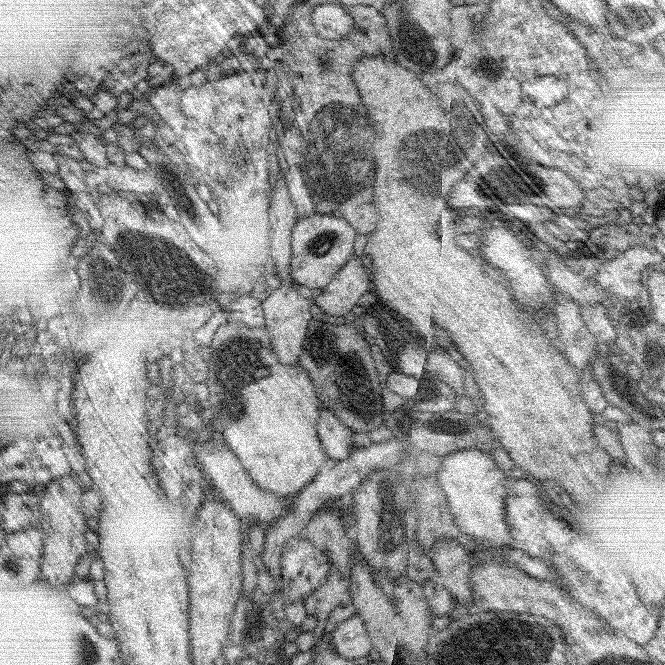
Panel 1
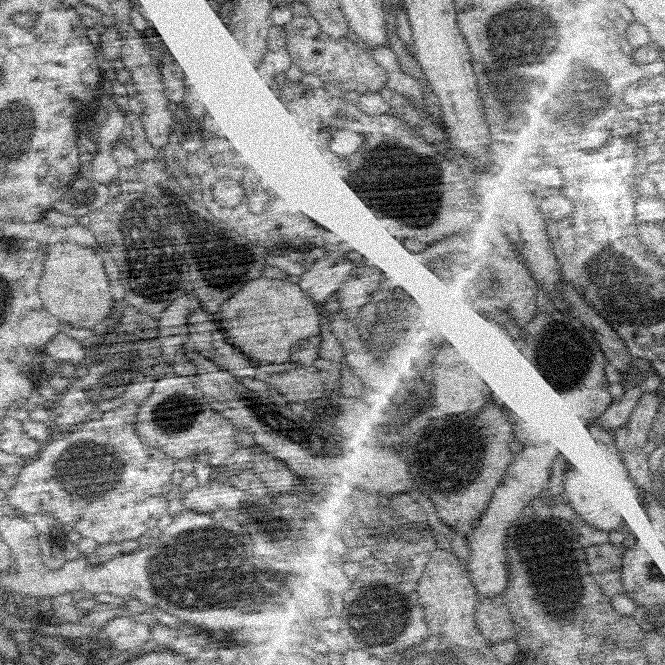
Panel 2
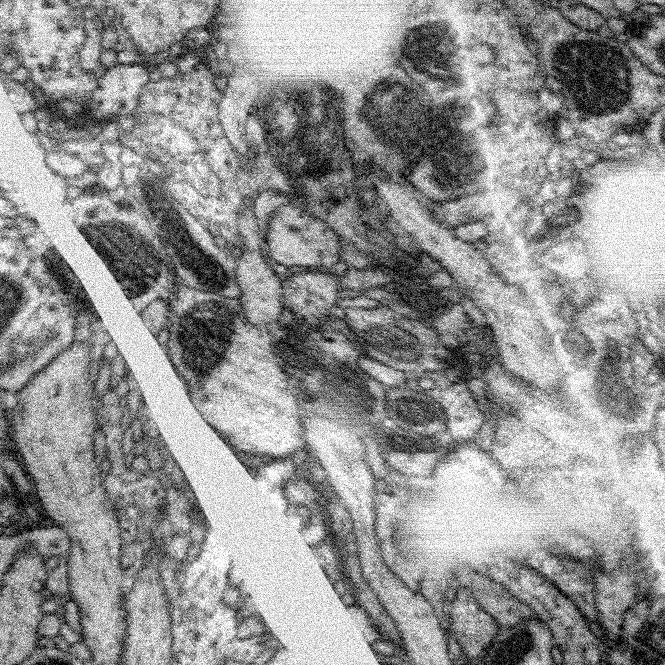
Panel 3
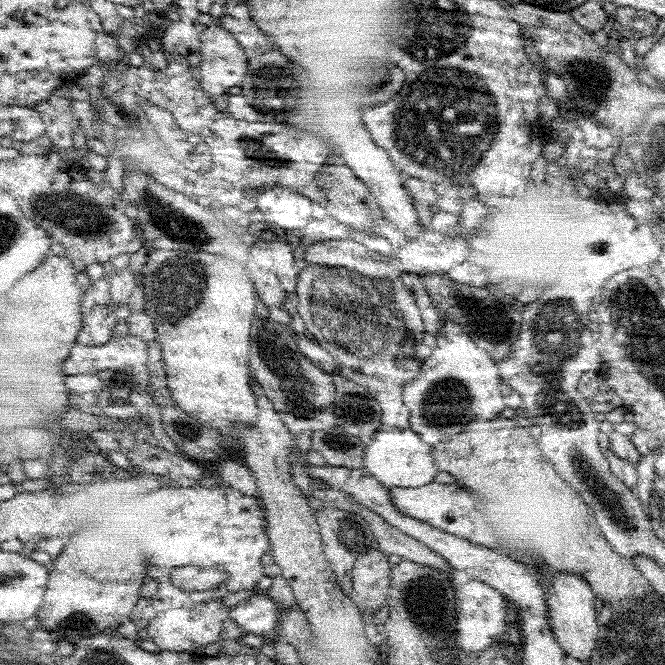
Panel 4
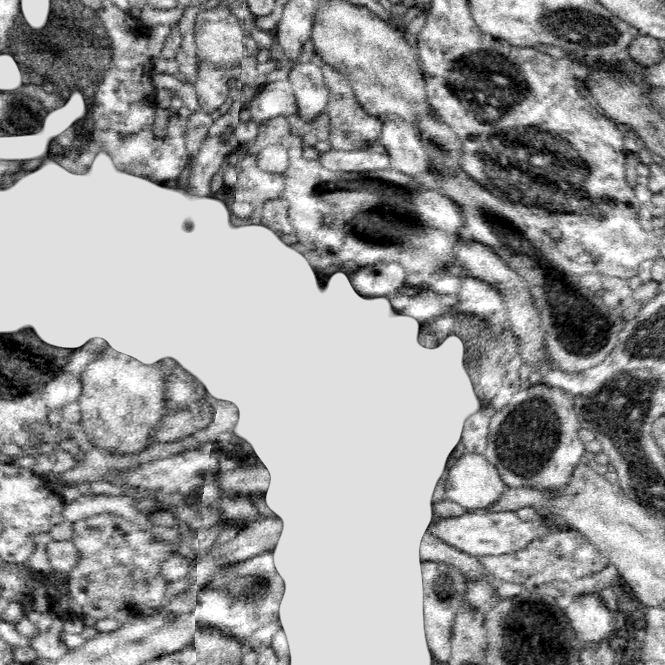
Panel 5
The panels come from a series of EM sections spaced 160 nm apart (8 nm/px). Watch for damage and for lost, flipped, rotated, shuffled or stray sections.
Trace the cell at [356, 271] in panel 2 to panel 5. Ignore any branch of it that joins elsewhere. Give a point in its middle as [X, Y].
[428, 305]

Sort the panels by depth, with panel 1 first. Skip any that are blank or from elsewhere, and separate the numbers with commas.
1, 3, 4, 5, 2

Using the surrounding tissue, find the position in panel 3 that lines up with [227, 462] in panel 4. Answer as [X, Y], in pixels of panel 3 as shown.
[269, 462]

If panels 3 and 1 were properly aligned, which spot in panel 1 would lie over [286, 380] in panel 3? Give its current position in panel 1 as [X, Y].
[311, 398]

